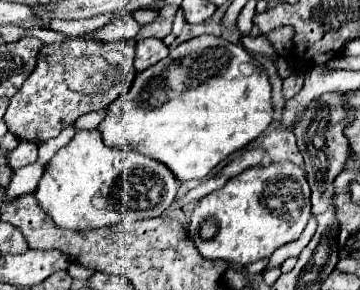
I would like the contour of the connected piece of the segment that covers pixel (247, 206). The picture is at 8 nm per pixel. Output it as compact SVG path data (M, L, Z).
M284 161L284 163L272 163L272 165L268 165L268 167L248 169L246 173L240 173L238 177L232 177L222 189L206 195L206 197L196 205L196 209L192 211L190 239L192 239L194 245L198 247L200 255L206 257L206 259L222 259L222 261L230 261L230 263L238 263L238 265L248 265L250 261L258 261L258 259L250 259L250 257L260 257L260 259L264 259L264 257L272 255L278 247L282 247L282 245L286 245L286 243L290 243L290 241L296 241L296 239L300 237L302 229L306 227L308 217L310 217L310 187L308 187L308 181L306 181L306 173L304 173L300 167L296 167L294 163L288 163L288 161Z

